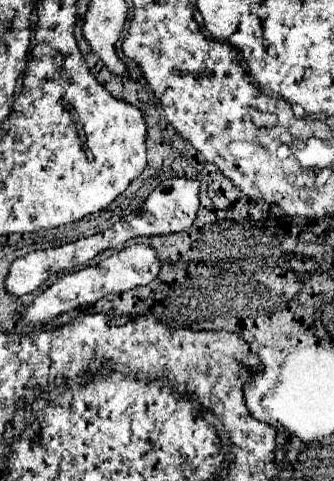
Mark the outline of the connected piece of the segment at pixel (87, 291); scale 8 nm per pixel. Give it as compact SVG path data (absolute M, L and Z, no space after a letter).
M129 245L123 251L103 259L99 265L87 265L79 271L67 273L59 277L53 285L49 285L41 295L33 299L33 303L21 315L21 321L27 325L45 325L51 323L61 313L79 309L83 305L93 305L101 297L109 293L123 293L139 285L149 285L159 273L159 259L149 245Z

